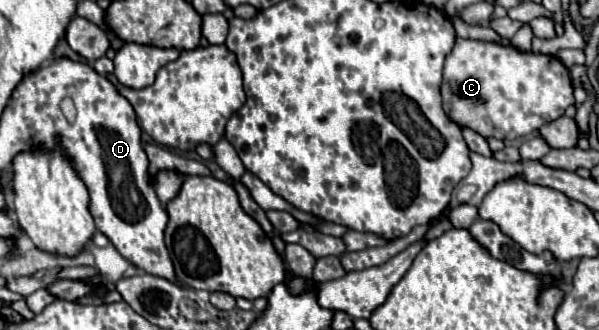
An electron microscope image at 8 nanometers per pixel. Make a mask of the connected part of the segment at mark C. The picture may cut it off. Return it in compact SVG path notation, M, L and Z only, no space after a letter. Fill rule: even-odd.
M456 38L456 46L444 62L442 100L448 116L456 124L470 126L472 130L478 130L478 134L482 134L484 138L494 136L500 140L514 140L536 132L544 122L548 124L560 118L564 110L574 104L574 88L568 68L556 56L520 52L514 46L504 44Z

